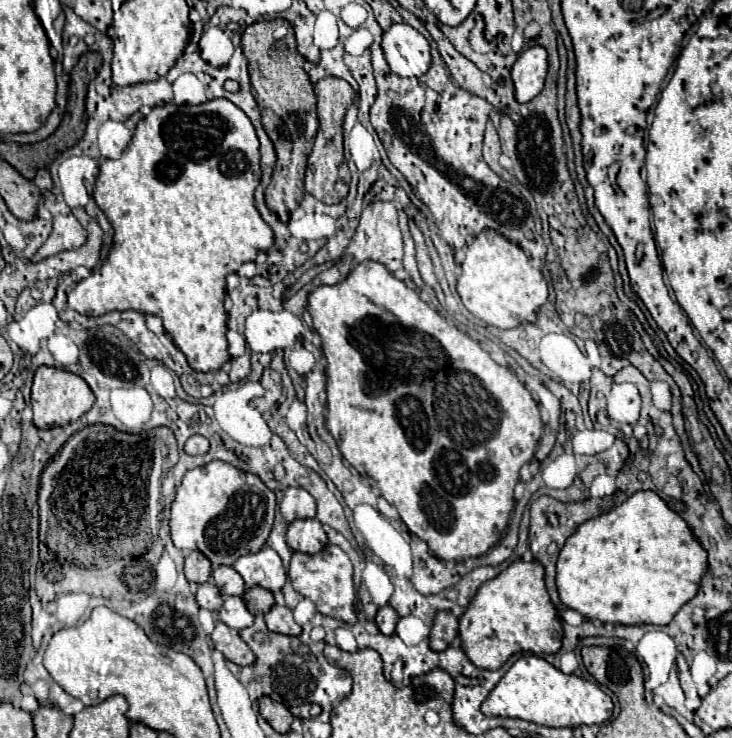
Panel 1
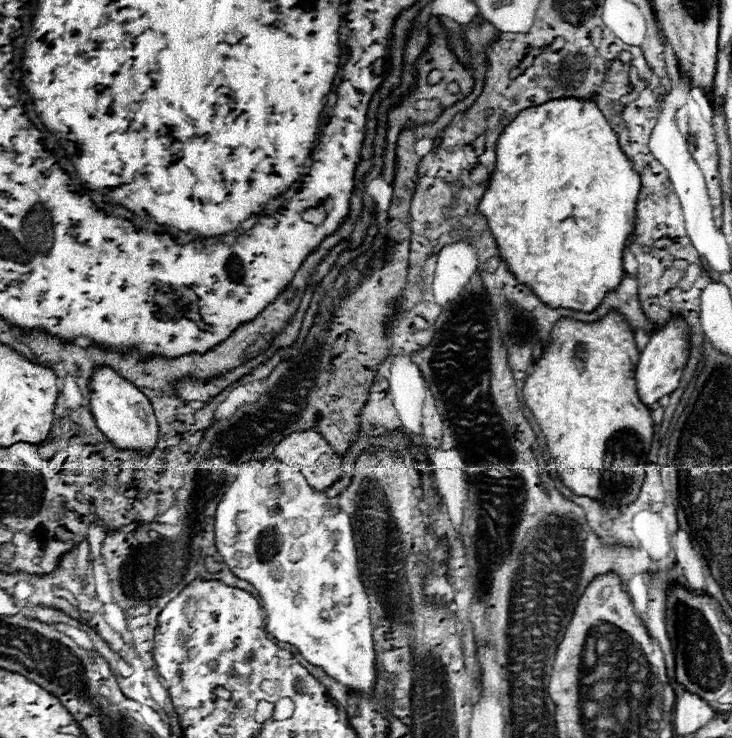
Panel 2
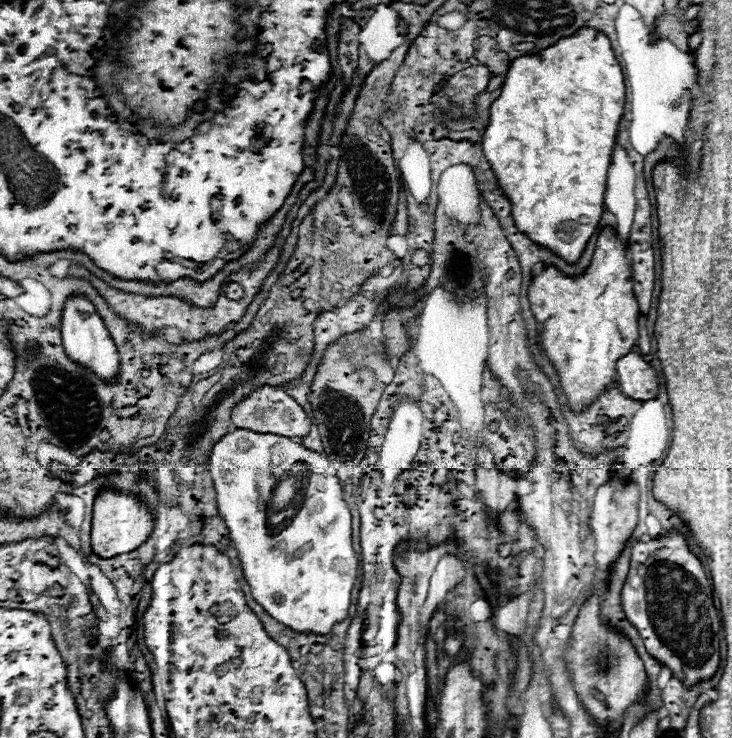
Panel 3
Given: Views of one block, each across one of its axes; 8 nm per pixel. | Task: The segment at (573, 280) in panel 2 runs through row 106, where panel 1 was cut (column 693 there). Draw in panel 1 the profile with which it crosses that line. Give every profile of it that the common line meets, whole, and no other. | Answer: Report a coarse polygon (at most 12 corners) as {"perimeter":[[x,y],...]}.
{"perimeter":[[652,490],[568,538],[562,602],[668,624],[708,552]]}

